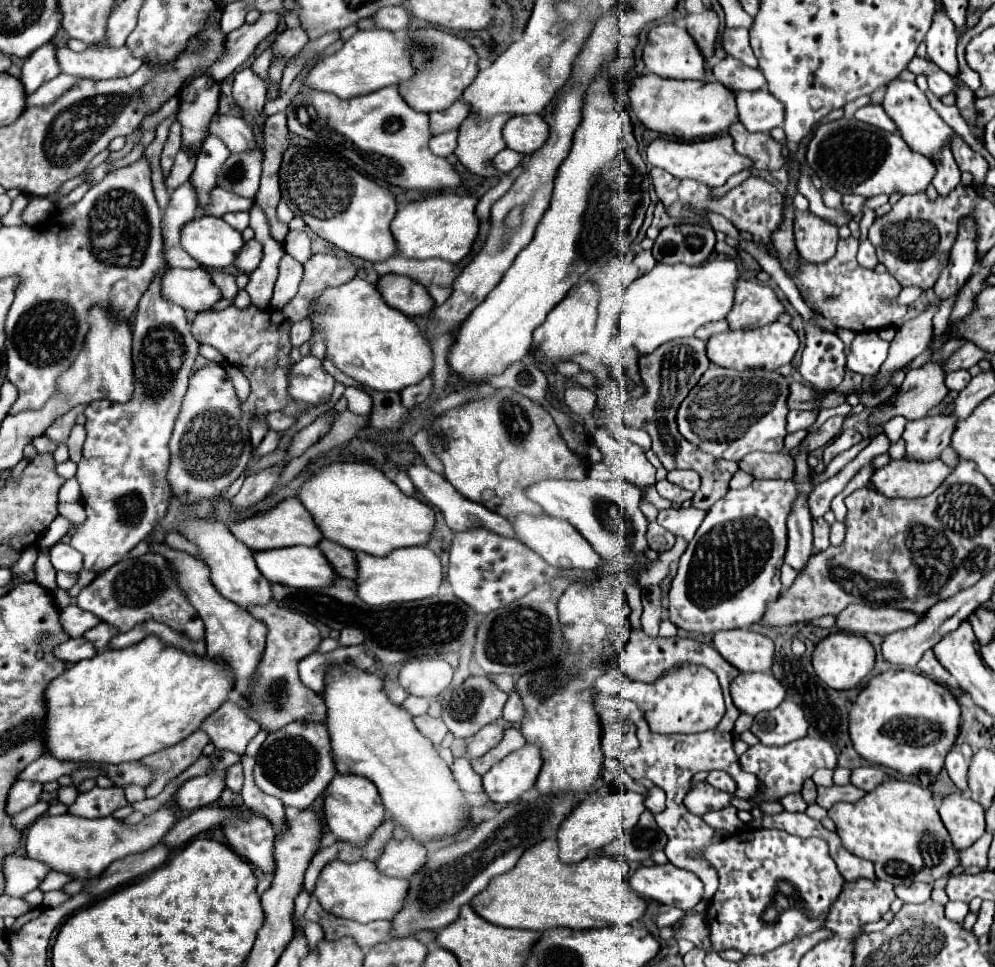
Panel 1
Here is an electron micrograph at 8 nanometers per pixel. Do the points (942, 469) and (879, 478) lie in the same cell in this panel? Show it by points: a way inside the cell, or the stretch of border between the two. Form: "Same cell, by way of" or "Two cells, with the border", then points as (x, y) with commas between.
Same cell, by way of (900, 486), (878, 483)

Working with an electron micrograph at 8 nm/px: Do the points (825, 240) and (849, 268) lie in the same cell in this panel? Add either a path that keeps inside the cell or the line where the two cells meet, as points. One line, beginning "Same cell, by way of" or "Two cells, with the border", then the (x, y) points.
Two cells, with the border (803, 261), (815, 265), (826, 263), (828, 260), (831, 260), (835, 256), (836, 246), (838, 245), (838, 242), (840, 240)

